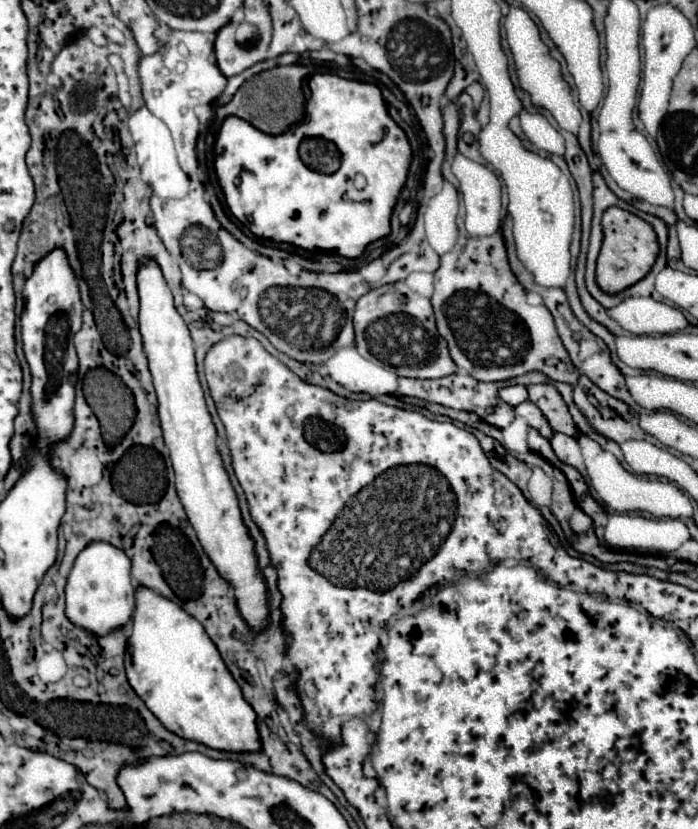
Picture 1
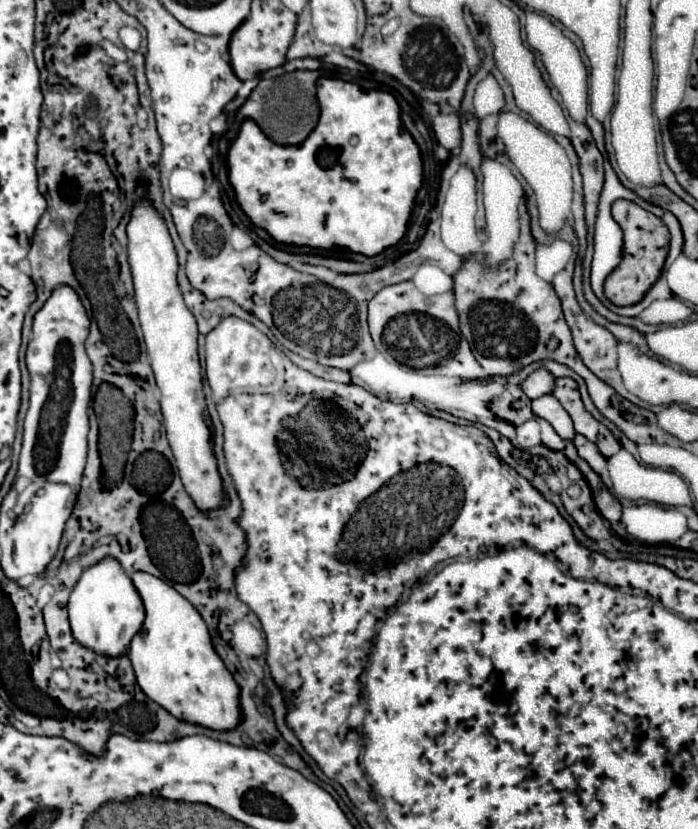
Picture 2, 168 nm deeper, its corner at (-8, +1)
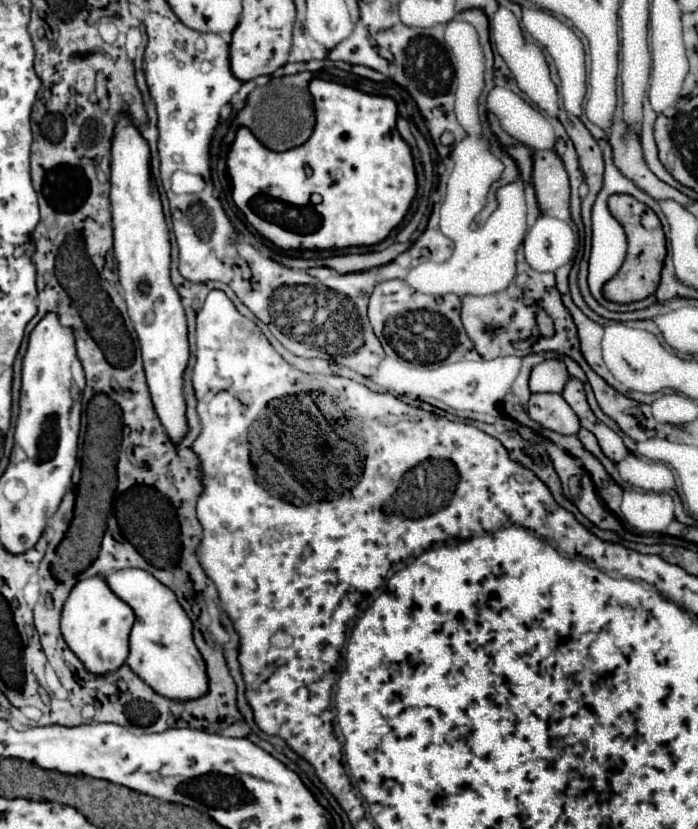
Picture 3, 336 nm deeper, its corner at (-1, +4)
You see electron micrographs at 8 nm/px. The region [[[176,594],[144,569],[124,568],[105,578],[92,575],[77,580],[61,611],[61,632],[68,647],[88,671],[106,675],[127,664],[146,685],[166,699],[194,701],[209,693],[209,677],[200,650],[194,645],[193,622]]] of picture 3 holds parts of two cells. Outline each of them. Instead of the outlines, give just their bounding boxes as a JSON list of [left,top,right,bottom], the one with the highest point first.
[[105,568,209,701],[61,575,136,675]]

